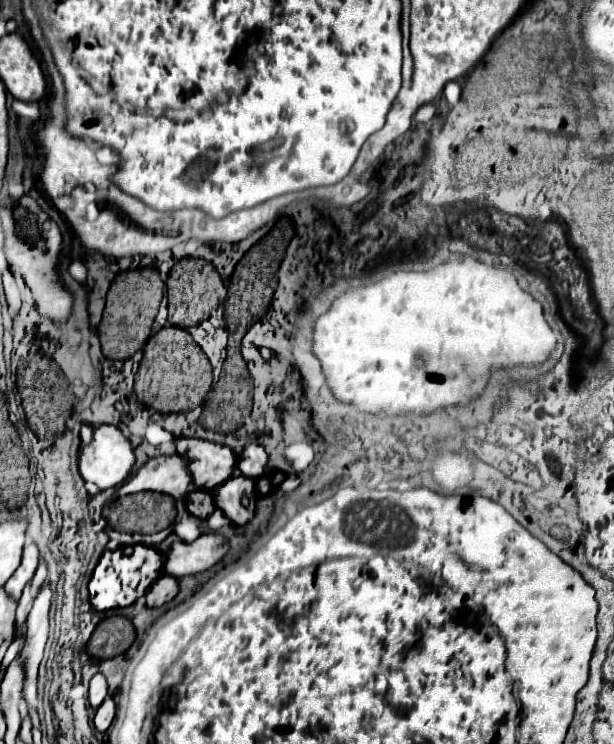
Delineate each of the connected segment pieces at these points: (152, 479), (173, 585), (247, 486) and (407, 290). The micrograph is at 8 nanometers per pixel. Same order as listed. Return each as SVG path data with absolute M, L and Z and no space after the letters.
M173 454L149 460L145 466L137 470L137 474L133 474L125 484L121 484L121 488L117 488L115 496L151 490L167 494L175 498L175 502L179 504L185 502L189 488L191 488L191 474L187 474L183 458L179 458L179 454Z
M161 574L147 590L145 594L145 606L149 608L157 608L167 604L169 600L173 600L179 592L179 584L175 578L167 578L167 574Z
M233 476L213 492L215 506L235 526L247 524L255 514L255 482L245 476Z
M451 254L447 262L435 266L433 270L423 270L423 272L407 272L407 270L397 270L373 284L365 284L359 288L347 288L341 296L337 296L337 300L331 304L329 310L325 310L313 328L313 346L311 352L315 354L315 358L321 362L321 370L325 374L325 382L331 388L333 396L337 400L355 404L359 412L369 414L369 416L377 416L377 414L385 414L385 416L401 416L407 412L415 412L415 414L433 414L439 408L447 408L447 406L467 406L471 404L475 398L479 398L487 384L489 384L489 376L493 370L509 370L515 366L541 366L555 350L557 346L557 338L549 326L549 322L543 316L543 308L541 304L529 294L525 292L517 278L503 268L497 266L489 266L483 264L481 260L473 258L473 256L463 256L463 254Z

